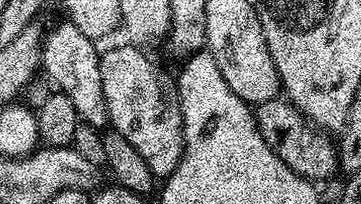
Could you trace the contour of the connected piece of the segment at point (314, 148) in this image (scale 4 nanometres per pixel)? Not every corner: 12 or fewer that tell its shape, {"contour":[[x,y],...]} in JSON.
{"contour":[[279,96],[255,106],[266,143],[298,175],[337,176],[337,142]]}

